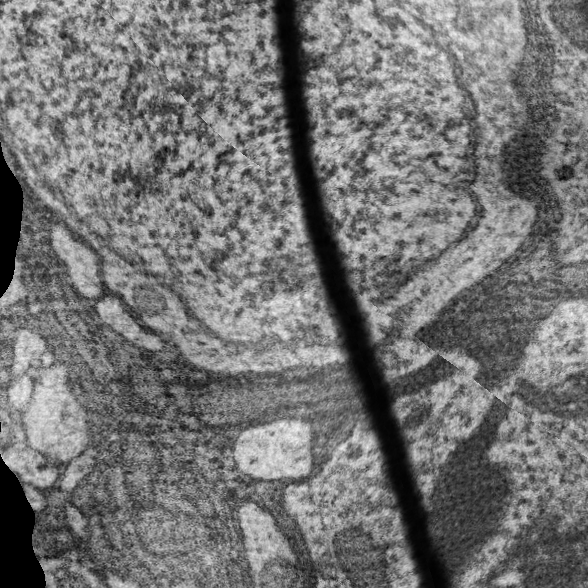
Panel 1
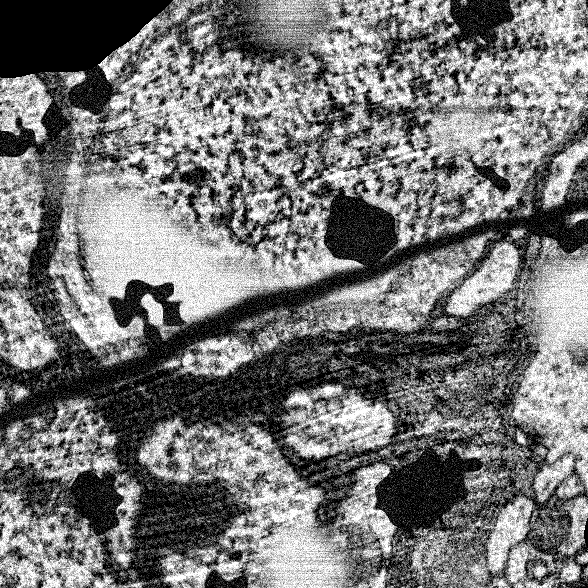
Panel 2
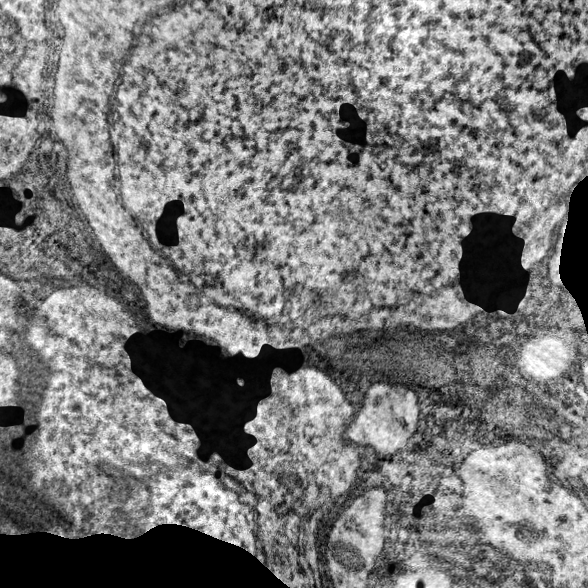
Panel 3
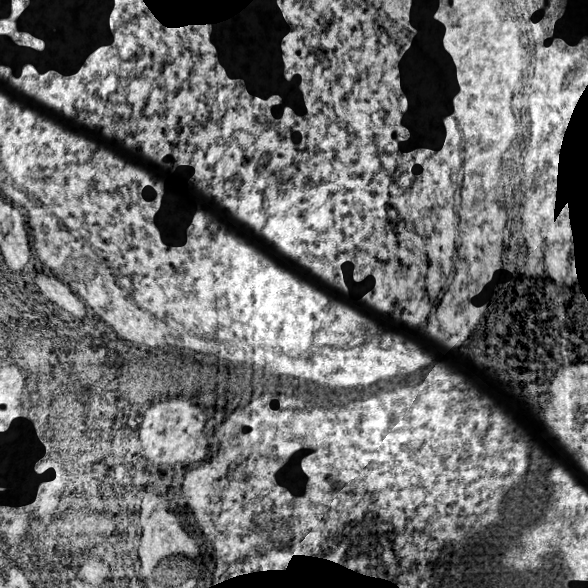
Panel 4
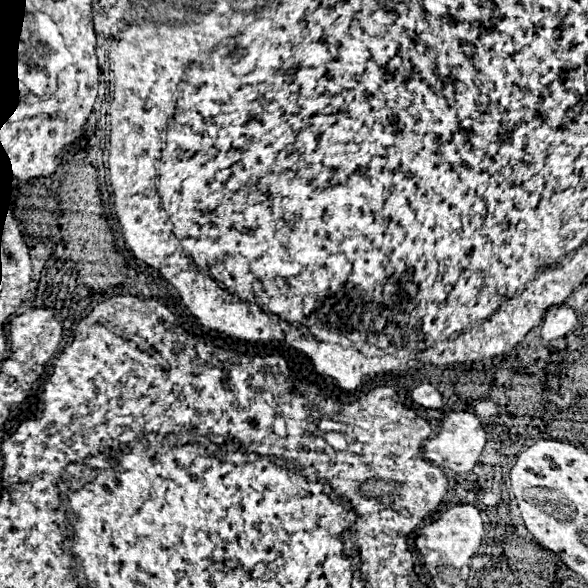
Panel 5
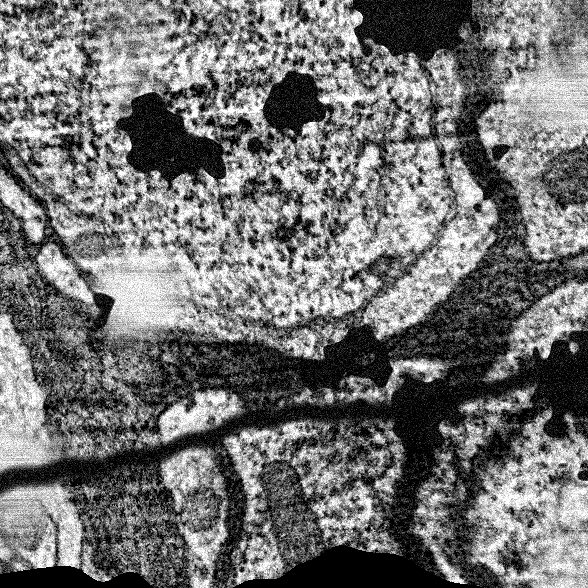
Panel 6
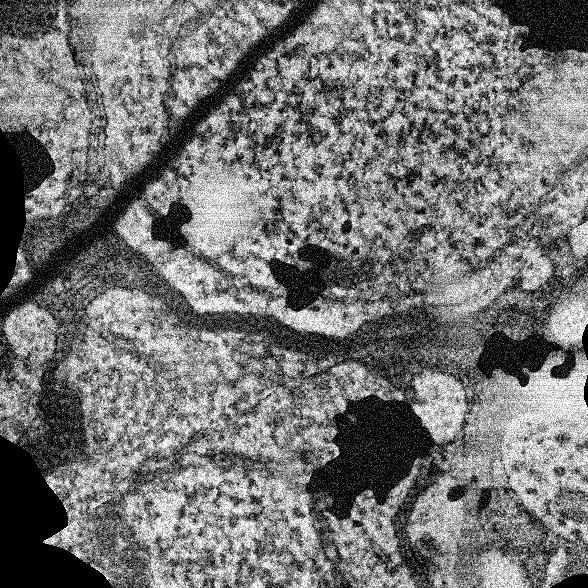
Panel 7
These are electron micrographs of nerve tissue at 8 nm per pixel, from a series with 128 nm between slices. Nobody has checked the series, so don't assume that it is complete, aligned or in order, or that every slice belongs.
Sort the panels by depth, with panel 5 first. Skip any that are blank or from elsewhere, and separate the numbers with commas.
5, 7, 3, 4, 1, 6, 2

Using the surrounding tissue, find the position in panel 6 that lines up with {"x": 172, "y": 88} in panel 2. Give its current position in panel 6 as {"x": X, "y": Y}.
{"x": 347, "y": 12}

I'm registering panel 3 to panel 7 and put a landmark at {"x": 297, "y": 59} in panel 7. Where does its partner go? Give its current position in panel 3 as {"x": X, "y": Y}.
{"x": 289, "y": 93}

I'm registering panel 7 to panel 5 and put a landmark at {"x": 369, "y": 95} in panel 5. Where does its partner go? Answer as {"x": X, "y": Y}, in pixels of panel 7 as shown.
{"x": 322, "y": 65}

